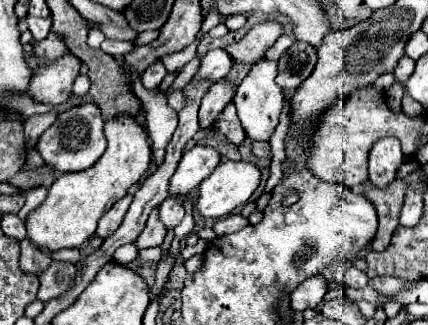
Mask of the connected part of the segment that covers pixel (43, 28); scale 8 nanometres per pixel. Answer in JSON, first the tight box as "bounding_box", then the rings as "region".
{"bounding_box":[26,16,52,42],"region":[[[26,16],[26,22],[28,22],[30,32],[34,34],[34,42],[44,40],[44,38],[50,34],[50,30],[52,30],[50,18],[48,18],[48,20],[36,20],[36,18],[32,18],[32,16]]]}

